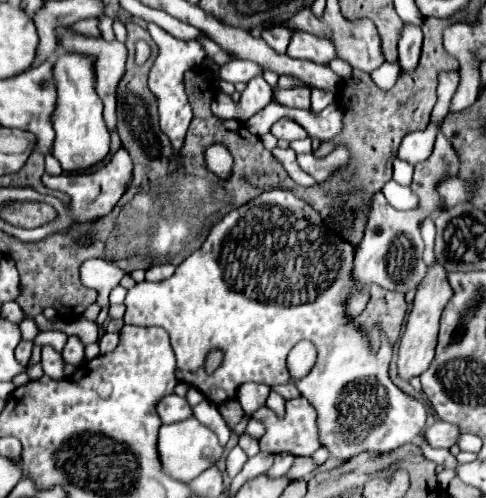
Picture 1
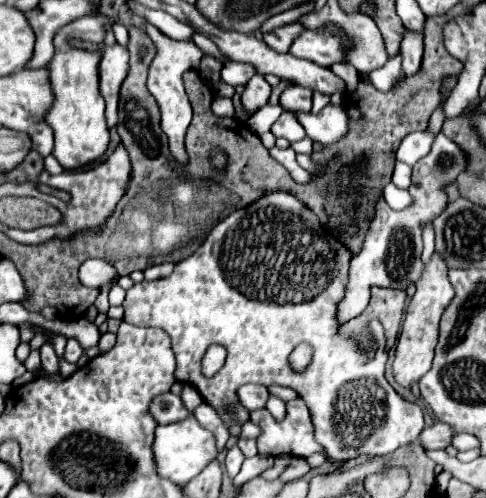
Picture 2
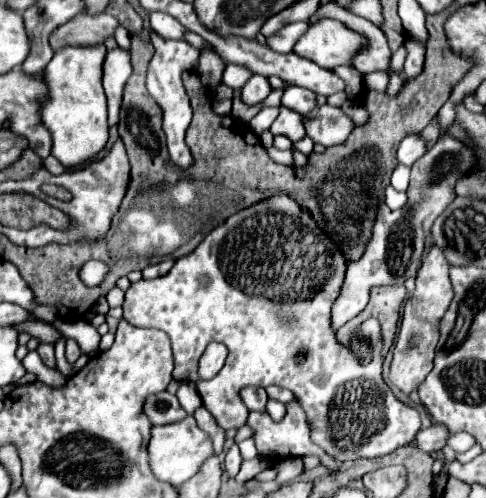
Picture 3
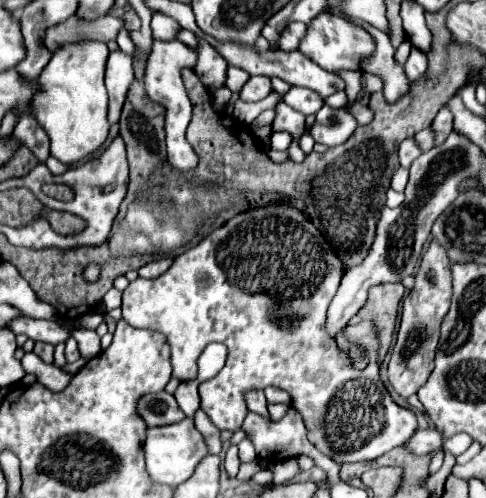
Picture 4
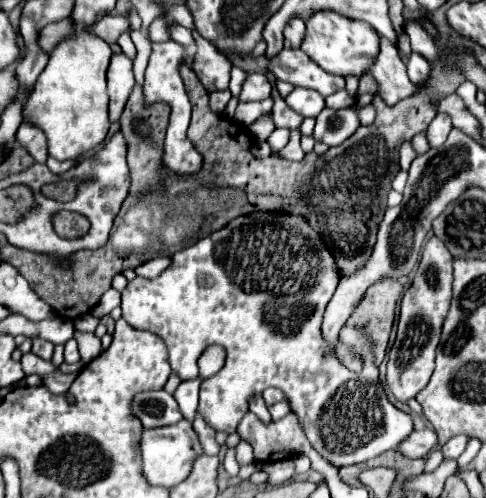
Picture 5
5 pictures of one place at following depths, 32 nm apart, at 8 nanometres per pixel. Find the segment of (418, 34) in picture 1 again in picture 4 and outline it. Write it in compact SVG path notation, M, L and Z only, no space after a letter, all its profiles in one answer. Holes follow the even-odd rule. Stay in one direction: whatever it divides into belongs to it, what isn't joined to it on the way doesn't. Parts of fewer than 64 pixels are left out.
M412 50L406 64L404 64L404 68L408 72L408 78L412 82L416 82L418 78L426 76L426 72L428 72L428 58L420 50Z

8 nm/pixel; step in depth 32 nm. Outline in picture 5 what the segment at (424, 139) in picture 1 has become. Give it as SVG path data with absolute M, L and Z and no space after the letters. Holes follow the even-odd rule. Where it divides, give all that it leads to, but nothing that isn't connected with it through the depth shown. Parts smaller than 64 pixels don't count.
M410 142L408 144L404 144L402 146L402 150L400 150L400 168L404 170L404 172L408 172L408 168L410 168L410 162L414 160L414 150L412 150L412 146L410 146Z

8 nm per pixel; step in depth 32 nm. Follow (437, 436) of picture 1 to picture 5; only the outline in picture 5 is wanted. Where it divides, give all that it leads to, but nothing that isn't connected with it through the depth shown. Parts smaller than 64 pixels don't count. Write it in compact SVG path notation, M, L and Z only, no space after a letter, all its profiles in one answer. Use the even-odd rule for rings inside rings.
M256 214L256 216L240 216L236 220L232 220L230 224L226 224L221 230L208 234L206 238L202 238L202 242L196 242L194 246L188 246L180 252L176 252L172 256L172 264L154 280L148 280L137 276L128 282L128 286L124 288L121 294L121 309L122 318L138 328L138 330L146 330L146 332L152 332L156 336L160 336L164 340L164 344L168 346L168 362L172 366L172 370L182 378L182 380L194 380L200 376L198 372L198 358L200 354L210 346L210 344L220 344L224 350L226 350L226 362L222 366L220 372L216 372L214 376L210 376L208 380L202 380L202 386L200 386L200 404L198 404L198 414L216 430L216 432L226 432L226 434L232 434L236 432L236 424L242 420L242 416L248 412L248 404L250 404L250 398L264 392L268 386L274 386L278 390L284 392L286 396L286 402L290 406L290 410L298 416L300 420L300 426L306 434L306 438L310 440L312 448L322 456L326 458L332 466L336 468L342 468L342 466L354 466L354 464L362 464L362 462L368 462L376 456L380 456L382 452L386 450L392 450L396 448L402 456L406 458L424 458L432 448L436 448L436 432L432 430L420 430L420 432L412 432L412 416L400 412L398 408L394 408L382 386L380 386L380 380L378 380L378 368L368 360L366 364L362 364L360 370L350 370L346 366L342 366L342 362L336 358L336 356L330 356L326 354L326 344L322 340L322 334L320 334L320 324L322 324L322 314L324 314L324 308L328 304L328 300L332 298L332 292L336 290L336 284L338 284L340 276L336 272L336 266L334 266L334 260L332 260L332 254L328 254L328 248L324 248L324 242L320 240L320 236L306 224L306 220L302 218L296 218L296 216L284 216L284 214Z

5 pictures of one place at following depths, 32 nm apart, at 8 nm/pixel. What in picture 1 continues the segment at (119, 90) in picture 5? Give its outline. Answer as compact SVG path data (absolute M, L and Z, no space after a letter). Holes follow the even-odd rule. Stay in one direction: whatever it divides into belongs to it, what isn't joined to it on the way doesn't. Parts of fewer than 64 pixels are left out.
M60 28L62 46L70 52L84 52L96 56L96 92L104 102L104 120L108 130L116 128L116 90L118 82L124 76L128 50L122 42L106 42L106 40L92 40L86 36L78 36Z

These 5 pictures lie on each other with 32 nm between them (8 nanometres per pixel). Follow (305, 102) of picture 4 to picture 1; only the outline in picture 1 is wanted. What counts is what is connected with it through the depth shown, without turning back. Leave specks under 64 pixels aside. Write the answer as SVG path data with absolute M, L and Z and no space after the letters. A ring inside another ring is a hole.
M304 86L280 90L280 92L276 94L276 100L278 100L282 106L288 106L288 108L308 110L308 108L310 108L310 90L304 88Z

